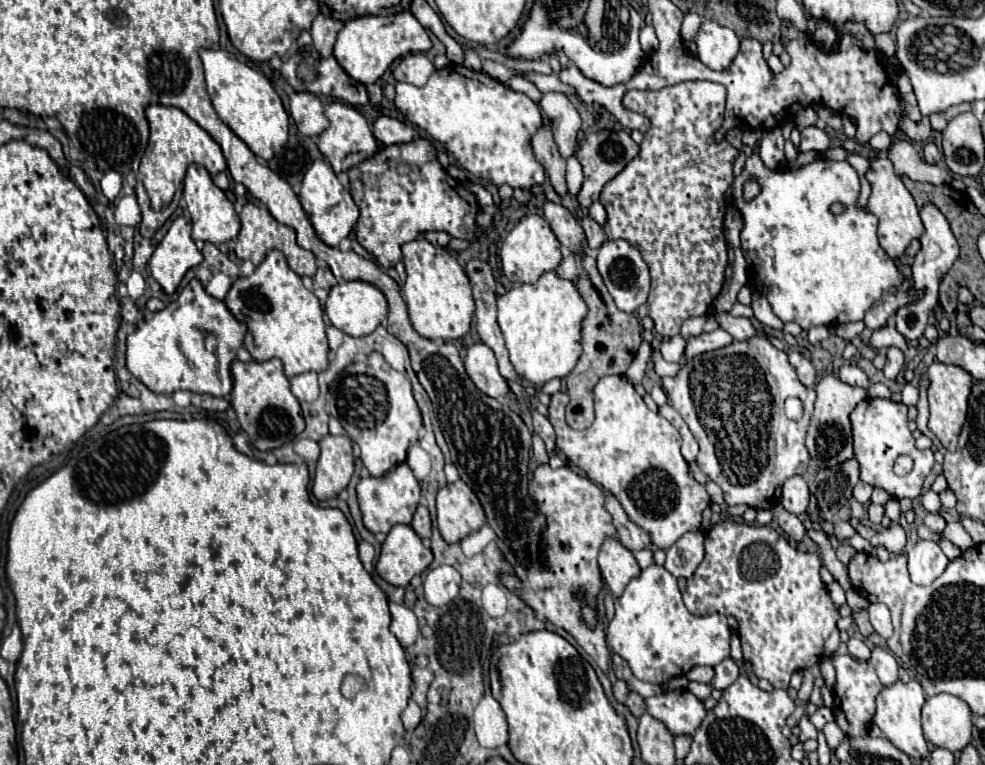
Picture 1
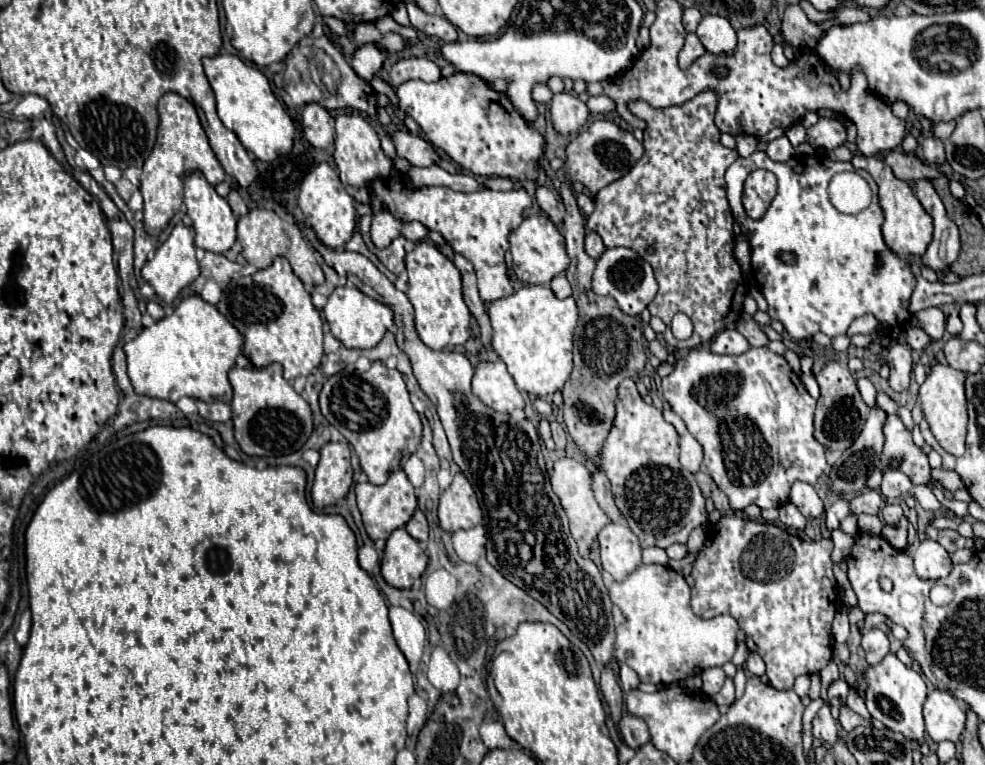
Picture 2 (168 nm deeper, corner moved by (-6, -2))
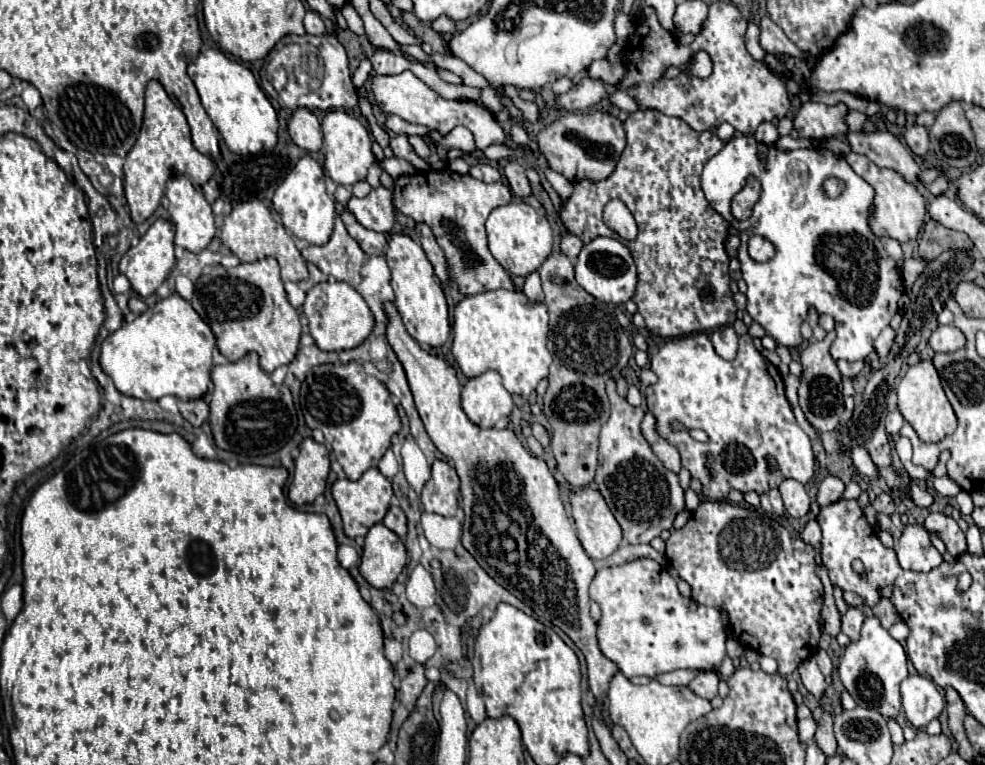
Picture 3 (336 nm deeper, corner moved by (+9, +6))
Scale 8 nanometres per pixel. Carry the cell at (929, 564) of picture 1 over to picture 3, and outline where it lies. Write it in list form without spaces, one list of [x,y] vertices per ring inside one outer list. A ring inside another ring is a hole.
[[[907,524],[907,528],[903,530],[903,536],[893,548],[897,552],[901,568],[905,570],[929,572],[943,562],[941,554],[933,548],[929,540],[929,532],[919,524],[917,526]]]

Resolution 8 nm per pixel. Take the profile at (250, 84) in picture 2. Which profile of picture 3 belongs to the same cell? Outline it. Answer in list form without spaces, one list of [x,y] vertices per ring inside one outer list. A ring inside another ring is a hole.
[[[205,48],[189,64],[187,72],[199,90],[213,126],[219,130],[231,152],[257,154],[277,144],[277,114],[247,66],[225,56],[219,48]]]

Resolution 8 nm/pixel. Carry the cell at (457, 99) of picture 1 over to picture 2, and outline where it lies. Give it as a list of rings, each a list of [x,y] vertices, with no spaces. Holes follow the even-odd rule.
[[[456,72],[448,78],[440,78],[438,82],[422,82],[410,80],[396,88],[398,108],[404,110],[410,118],[418,122],[426,140],[444,150],[462,170],[472,172],[474,176],[506,176],[512,180],[532,178],[536,180],[536,164],[544,156],[544,138],[530,126],[524,124],[524,118],[508,104],[508,98],[500,92],[488,88],[484,80],[476,80],[476,76],[468,76],[464,72]]]

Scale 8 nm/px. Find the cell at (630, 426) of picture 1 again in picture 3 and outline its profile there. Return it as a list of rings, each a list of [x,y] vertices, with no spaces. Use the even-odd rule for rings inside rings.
[[[609,380],[607,396],[611,402],[611,416],[599,434],[599,468],[595,474],[595,484],[623,528],[623,538],[629,544],[637,544],[639,534],[651,526],[659,526],[667,518],[675,518],[685,508],[685,492],[679,486],[679,476],[669,472],[661,460],[657,460],[645,436],[641,436],[641,420],[645,412],[631,406],[617,394],[615,380]]]

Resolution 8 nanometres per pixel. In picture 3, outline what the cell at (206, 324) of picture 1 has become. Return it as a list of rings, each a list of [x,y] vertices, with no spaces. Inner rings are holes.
[[[175,292],[139,314],[133,322],[125,322],[117,332],[109,334],[101,344],[99,362],[105,374],[113,378],[115,388],[125,396],[141,400],[159,400],[165,394],[181,400],[201,398],[211,388],[211,352],[215,342],[209,324],[205,324],[193,306]]]

